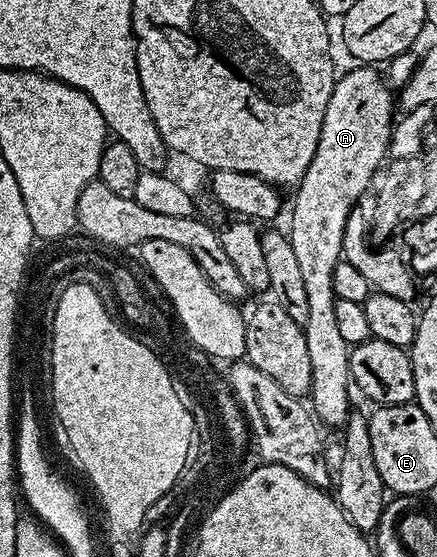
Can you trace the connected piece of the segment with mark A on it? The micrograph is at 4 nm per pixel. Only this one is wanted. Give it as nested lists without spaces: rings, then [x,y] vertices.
[[[356,66],[353,72],[348,72],[337,79],[334,90],[330,94],[330,102],[326,102],[326,118],[322,118],[322,134],[318,138],[318,150],[314,150],[314,158],[310,162],[310,166],[306,170],[306,174],[301,178],[299,184],[295,185],[294,193],[296,192],[296,205],[292,208],[292,232],[290,231],[290,239],[294,246],[294,254],[298,257],[298,267],[302,273],[302,282],[306,289],[306,299],[309,310],[309,317],[306,318],[306,322],[302,326],[304,333],[306,334],[306,347],[310,353],[310,374],[312,375],[312,390],[310,393],[310,408],[314,413],[317,421],[321,425],[339,429],[348,420],[348,414],[350,411],[350,401],[348,399],[348,389],[350,387],[350,377],[348,375],[348,354],[350,346],[346,342],[346,338],[342,338],[342,334],[338,330],[336,321],[336,315],[334,315],[334,306],[336,305],[337,298],[334,294],[334,270],[338,267],[343,257],[344,251],[342,250],[342,234],[346,232],[346,218],[357,207],[356,204],[360,200],[360,195],[367,190],[372,184],[372,179],[377,176],[381,171],[384,156],[389,155],[388,144],[392,141],[392,130],[394,127],[394,115],[392,116],[392,104],[394,108],[394,92],[383,79],[376,80],[377,69],[372,66]]]

